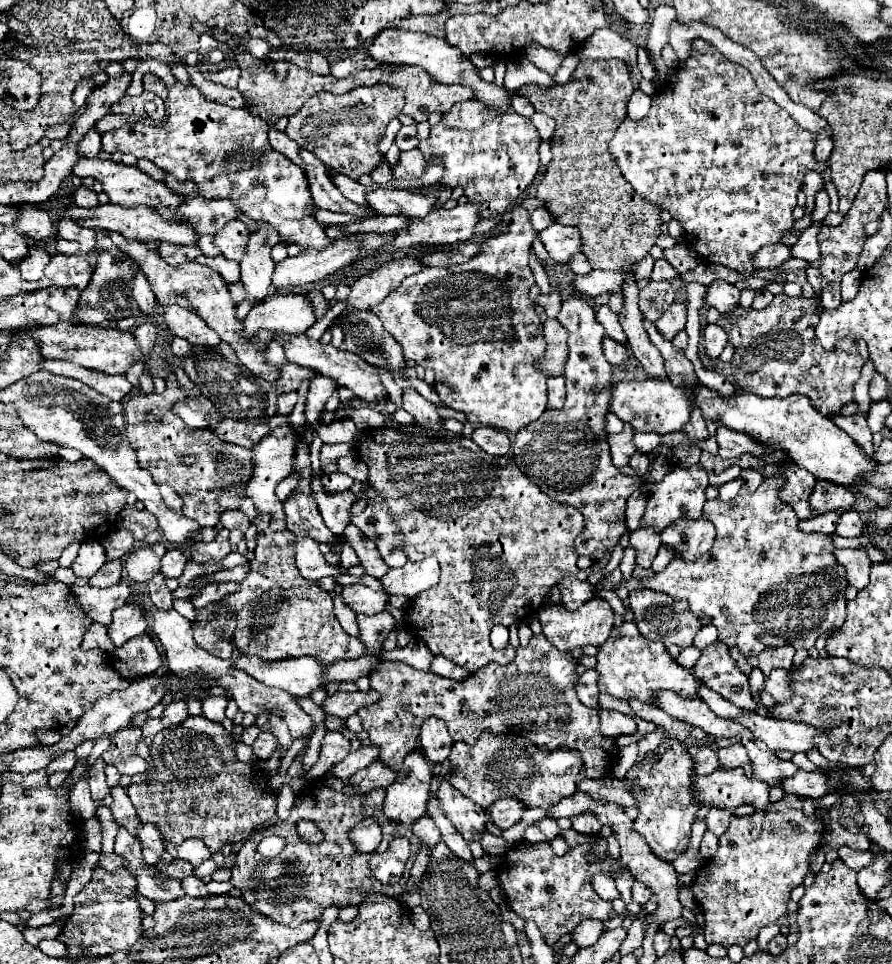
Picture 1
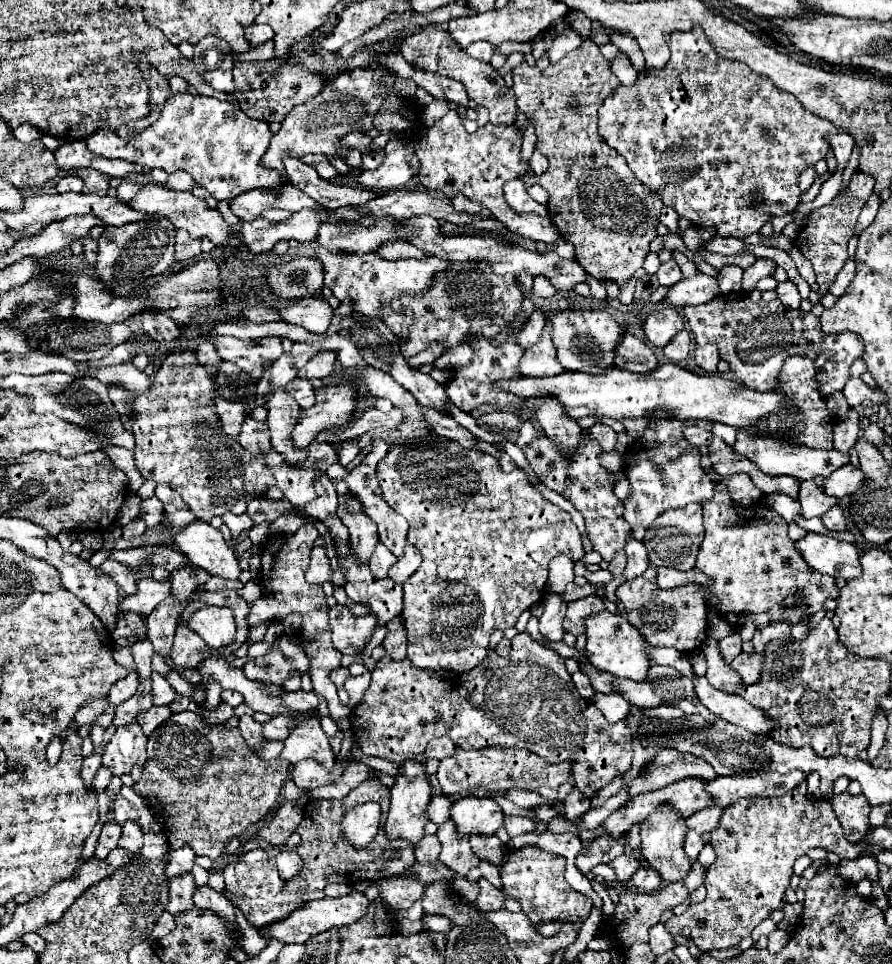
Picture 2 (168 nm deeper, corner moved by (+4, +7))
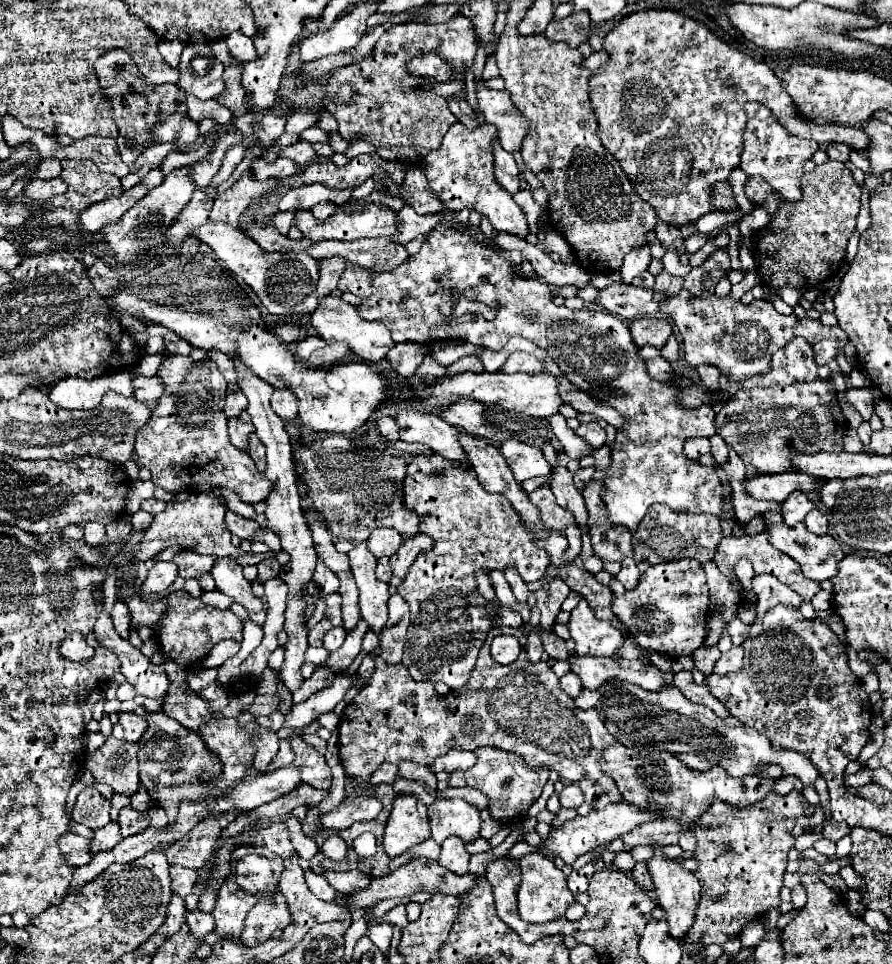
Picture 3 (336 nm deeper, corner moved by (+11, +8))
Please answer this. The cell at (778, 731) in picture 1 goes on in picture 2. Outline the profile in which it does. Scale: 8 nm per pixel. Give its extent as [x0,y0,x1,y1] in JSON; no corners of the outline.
[695,676,773,734]

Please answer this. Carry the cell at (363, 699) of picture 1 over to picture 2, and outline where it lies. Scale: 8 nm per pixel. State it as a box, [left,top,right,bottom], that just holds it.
[281,690,319,712]

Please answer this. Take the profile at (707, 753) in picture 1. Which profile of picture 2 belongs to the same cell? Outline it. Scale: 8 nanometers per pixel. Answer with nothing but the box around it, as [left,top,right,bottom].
[629,748,717,796]

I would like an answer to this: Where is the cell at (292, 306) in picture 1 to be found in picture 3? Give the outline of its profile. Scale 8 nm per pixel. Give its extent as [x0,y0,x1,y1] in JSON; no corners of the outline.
[310,297,394,361]

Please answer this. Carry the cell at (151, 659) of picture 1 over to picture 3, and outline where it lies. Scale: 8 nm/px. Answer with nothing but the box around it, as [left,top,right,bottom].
[112,599,130,639]

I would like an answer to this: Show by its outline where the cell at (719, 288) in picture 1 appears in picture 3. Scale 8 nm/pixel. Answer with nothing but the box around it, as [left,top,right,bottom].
[596,283,664,321]

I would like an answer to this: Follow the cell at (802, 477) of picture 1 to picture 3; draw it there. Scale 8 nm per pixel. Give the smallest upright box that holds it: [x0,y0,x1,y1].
[710,435,728,463]

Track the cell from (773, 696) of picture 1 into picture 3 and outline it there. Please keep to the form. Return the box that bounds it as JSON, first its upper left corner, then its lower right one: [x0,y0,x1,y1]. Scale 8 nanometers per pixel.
[714,647,744,675]

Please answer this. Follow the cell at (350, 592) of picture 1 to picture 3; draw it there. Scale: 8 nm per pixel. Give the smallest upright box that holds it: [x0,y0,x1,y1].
[326,593,342,627]

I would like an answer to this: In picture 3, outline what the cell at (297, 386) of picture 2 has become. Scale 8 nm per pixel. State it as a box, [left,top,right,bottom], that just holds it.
[270,389,298,419]

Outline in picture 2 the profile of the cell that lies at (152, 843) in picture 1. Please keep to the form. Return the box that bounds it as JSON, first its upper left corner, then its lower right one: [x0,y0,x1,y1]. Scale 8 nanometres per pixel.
[119,822,143,852]

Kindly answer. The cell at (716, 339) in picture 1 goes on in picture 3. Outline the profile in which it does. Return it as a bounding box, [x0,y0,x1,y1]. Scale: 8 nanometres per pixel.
[698,365,720,391]

